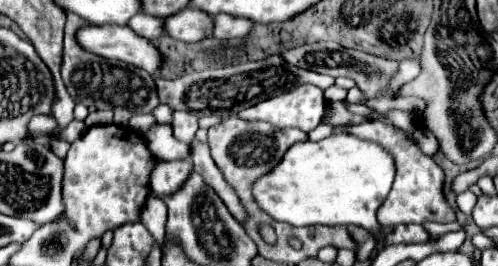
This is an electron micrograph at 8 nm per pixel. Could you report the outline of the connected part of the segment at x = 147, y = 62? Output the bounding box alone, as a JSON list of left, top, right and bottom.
[78,25,164,75]

